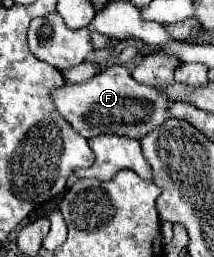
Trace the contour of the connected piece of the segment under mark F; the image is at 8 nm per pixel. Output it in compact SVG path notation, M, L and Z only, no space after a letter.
M113 65L85 83L65 83L63 87L57 87L55 91L51 91L51 101L55 103L63 119L73 125L75 133L83 135L85 139L103 133L141 139L167 119L169 105L169 99L165 99L163 93L137 83L123 65Z

